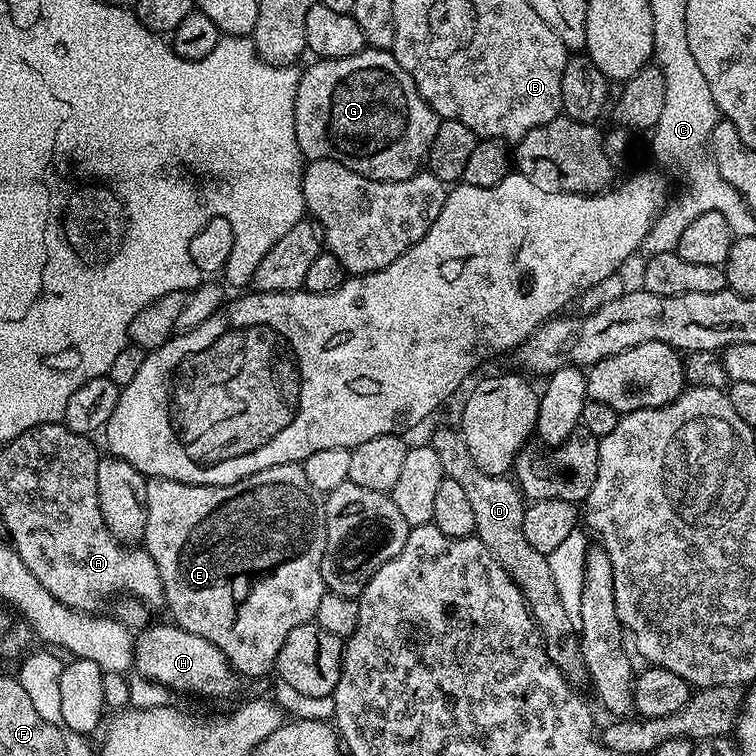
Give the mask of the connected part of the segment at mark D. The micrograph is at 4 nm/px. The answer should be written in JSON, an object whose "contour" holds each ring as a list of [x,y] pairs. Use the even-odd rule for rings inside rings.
{"contour":[[[455,427],[438,429],[430,437],[430,443],[442,462],[445,477],[458,482],[458,486],[462,486],[462,491],[468,495],[470,506],[474,509],[476,539],[483,542],[490,554],[494,554],[502,570],[506,570],[506,574],[510,574],[512,581],[519,586],[524,604],[536,622],[549,658],[564,672],[569,684],[580,686],[580,683],[585,683],[588,671],[580,653],[578,632],[574,621],[562,606],[562,598],[558,598],[558,586],[554,586],[554,574],[550,574],[550,562],[545,553],[534,550],[534,546],[526,542],[526,534],[522,530],[526,497],[520,491],[519,483],[512,481],[511,484],[507,475],[486,474],[486,470],[482,470],[478,462],[470,458],[470,446],[466,446],[464,435]]]}

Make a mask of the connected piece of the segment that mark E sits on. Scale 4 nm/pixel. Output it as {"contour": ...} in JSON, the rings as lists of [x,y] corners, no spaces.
{"contour":[[[300,464],[270,466],[233,484],[148,480],[142,548],[158,566],[164,604],[172,615],[169,617],[182,630],[218,646],[241,677],[271,673],[290,630],[315,617],[326,591],[322,578],[322,554],[326,550],[324,501],[321,492],[310,486]]]}

